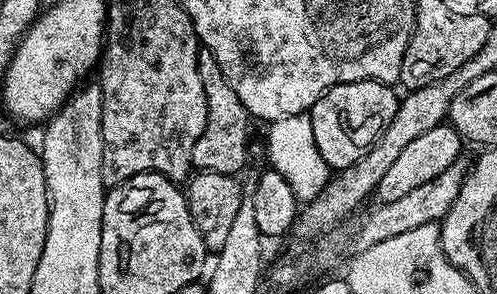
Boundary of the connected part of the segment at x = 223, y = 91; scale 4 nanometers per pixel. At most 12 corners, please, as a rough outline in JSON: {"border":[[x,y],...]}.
{"border":[[215,54],[197,61],[207,126],[193,168],[237,176],[249,160],[251,117]]}

